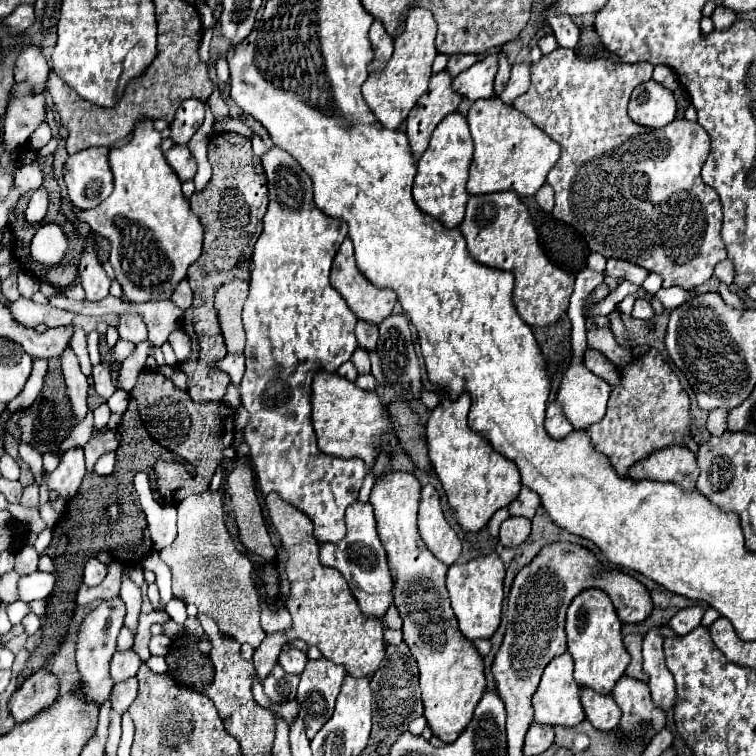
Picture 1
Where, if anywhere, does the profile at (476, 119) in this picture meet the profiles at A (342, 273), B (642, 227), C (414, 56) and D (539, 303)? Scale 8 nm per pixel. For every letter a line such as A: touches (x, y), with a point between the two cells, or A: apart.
A: apart
B: touches (545, 134)
C: apart
D: touches (496, 192)

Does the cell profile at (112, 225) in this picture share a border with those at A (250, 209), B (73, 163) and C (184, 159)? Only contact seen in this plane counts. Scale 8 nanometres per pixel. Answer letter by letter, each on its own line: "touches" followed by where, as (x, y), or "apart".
A: touches (202, 236)
B: touches (112, 186)
C: touches (171, 167)

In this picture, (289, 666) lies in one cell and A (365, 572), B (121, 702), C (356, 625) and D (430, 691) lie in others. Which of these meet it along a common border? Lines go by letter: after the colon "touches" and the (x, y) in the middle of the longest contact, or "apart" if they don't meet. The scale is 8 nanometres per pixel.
A: apart
B: apart
C: touches (280, 650)
D: apart

